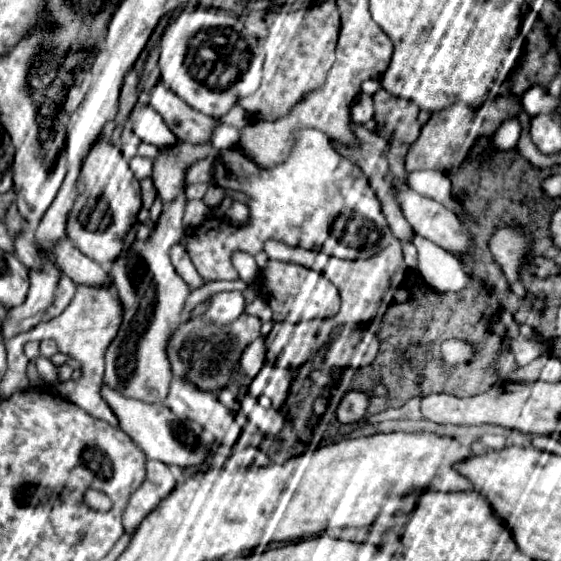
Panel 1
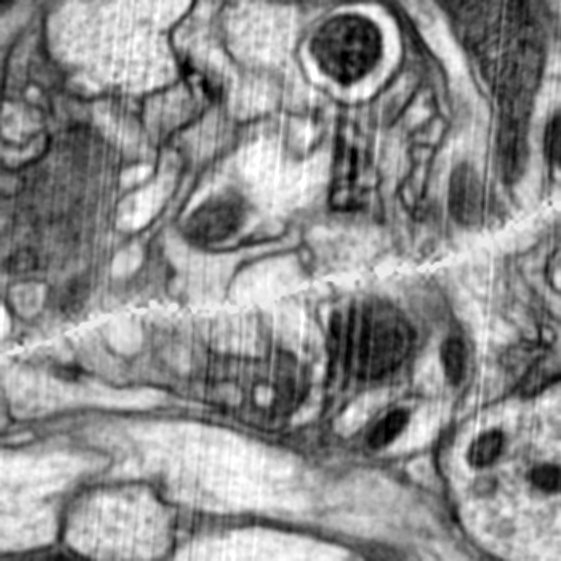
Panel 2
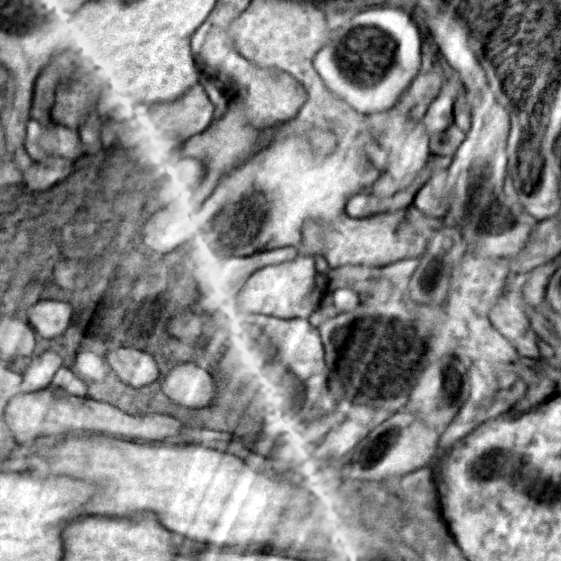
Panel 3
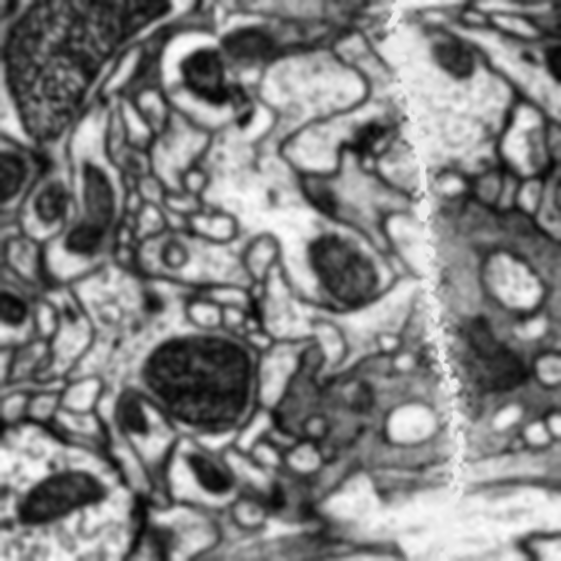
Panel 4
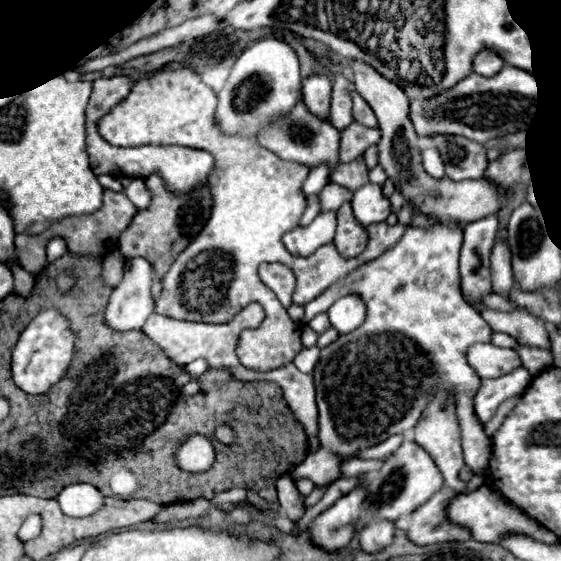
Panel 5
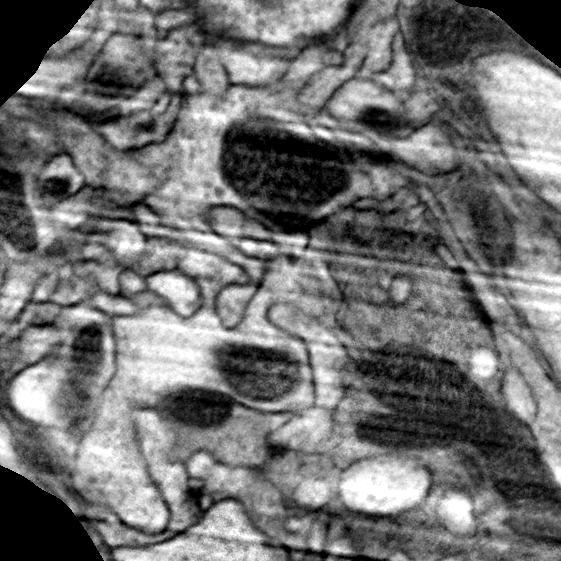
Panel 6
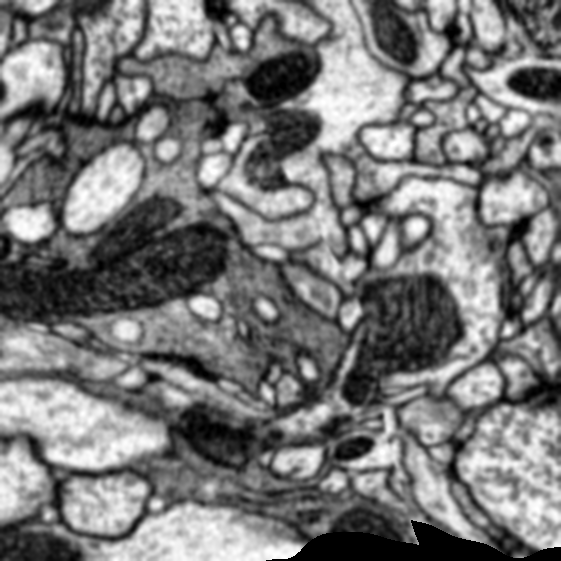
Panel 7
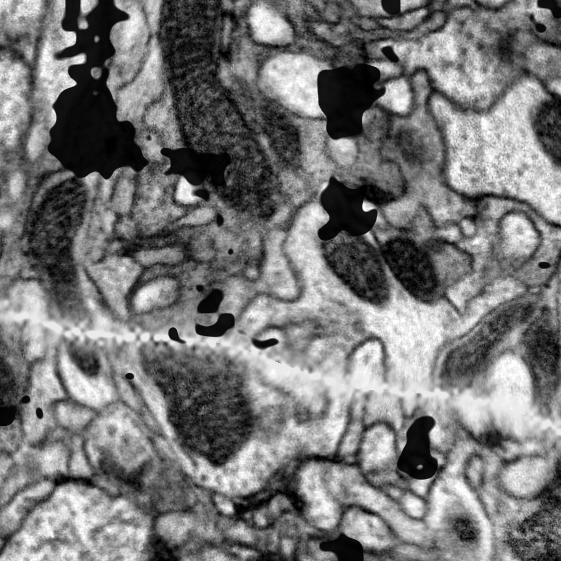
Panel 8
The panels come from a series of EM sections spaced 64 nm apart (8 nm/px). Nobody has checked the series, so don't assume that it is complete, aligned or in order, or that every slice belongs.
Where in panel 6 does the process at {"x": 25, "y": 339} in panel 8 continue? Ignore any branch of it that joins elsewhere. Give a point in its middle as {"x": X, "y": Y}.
{"x": 418, "y": 105}

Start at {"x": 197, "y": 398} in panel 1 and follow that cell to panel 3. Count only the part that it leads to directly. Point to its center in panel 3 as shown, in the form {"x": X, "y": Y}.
{"x": 346, "y": 435}

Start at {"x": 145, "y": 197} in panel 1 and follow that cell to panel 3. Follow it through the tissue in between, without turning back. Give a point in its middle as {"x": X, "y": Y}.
{"x": 439, "y": 184}

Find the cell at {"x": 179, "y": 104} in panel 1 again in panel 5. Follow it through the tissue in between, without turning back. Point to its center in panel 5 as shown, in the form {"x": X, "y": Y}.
{"x": 317, "y": 88}

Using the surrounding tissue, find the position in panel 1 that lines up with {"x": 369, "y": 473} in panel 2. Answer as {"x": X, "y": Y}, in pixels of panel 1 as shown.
{"x": 211, "y": 486}

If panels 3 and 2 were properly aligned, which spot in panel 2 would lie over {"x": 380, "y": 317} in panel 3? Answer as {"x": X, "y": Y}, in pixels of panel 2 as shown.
{"x": 380, "y": 301}

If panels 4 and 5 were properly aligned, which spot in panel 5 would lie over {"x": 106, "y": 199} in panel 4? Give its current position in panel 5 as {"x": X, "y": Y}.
{"x": 397, "y": 167}

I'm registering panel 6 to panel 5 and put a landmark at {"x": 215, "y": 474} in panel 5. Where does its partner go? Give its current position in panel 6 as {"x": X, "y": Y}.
{"x": 436, "y": 282}

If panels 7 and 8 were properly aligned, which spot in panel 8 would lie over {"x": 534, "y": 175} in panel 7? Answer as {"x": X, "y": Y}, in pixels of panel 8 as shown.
{"x": 347, "y": 517}

